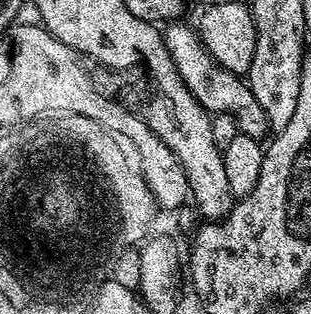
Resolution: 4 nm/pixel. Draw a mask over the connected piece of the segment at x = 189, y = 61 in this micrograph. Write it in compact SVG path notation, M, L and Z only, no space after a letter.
M175 21L163 31L163 40L177 65L177 73L181 81L197 97L197 101L206 111L219 115L232 115L235 118L238 134L248 135L254 139L263 141L268 138L269 128L265 109L261 109L257 97L253 97L250 87L240 76L229 73L219 62L212 57L203 47L203 42L199 39L196 28L191 27L184 21Z

